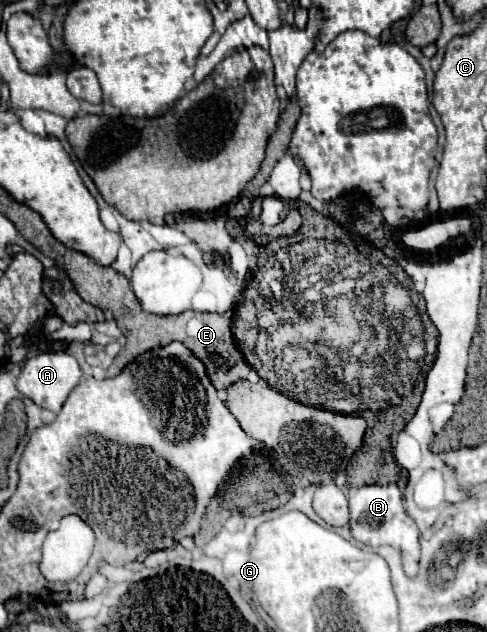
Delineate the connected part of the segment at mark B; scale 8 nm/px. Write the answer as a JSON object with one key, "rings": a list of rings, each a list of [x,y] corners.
{"rings":[[[397,484],[353,488],[349,492],[349,512],[351,512],[351,534],[355,540],[371,544],[371,546],[387,544],[387,546],[399,548],[405,574],[409,578],[417,576],[419,556],[421,556],[419,528],[417,528],[415,520],[405,512],[403,496],[401,496],[401,490],[397,488]]]}

